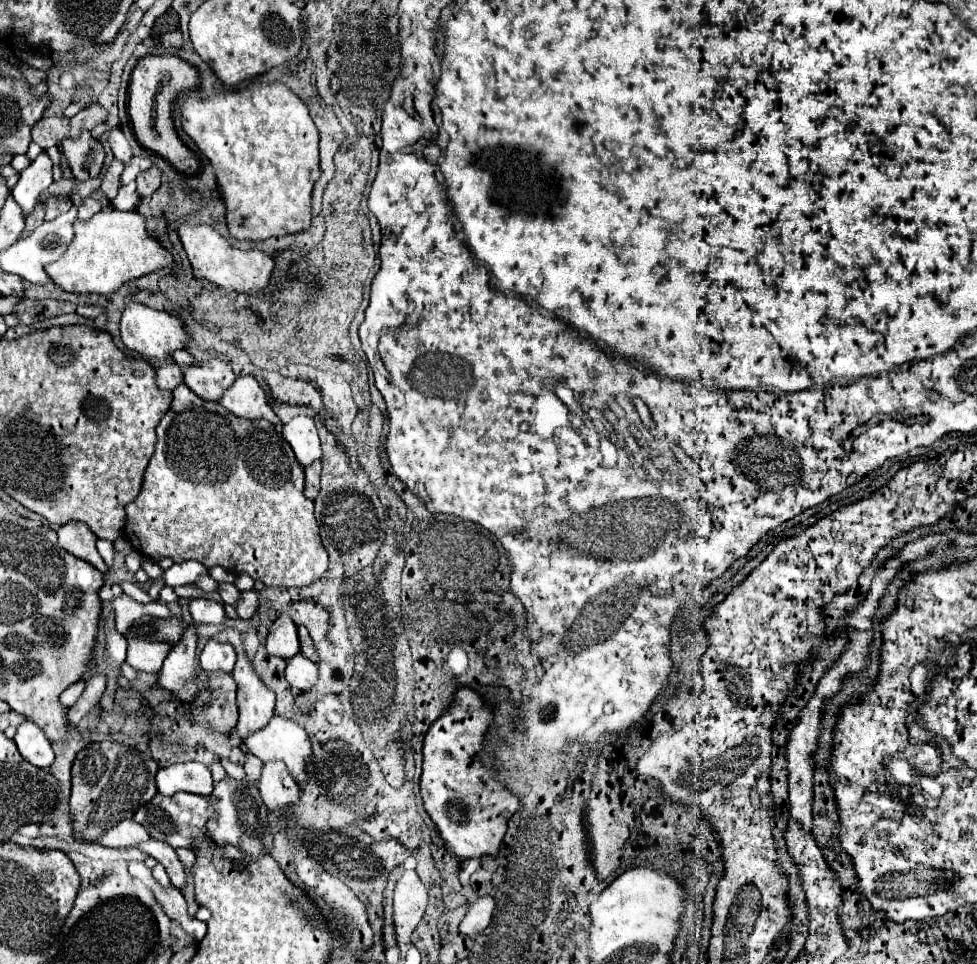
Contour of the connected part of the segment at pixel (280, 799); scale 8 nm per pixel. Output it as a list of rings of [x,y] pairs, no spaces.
[[[271,760],[263,762],[259,792],[265,806],[275,812],[283,806],[291,806],[293,802],[297,802],[299,786],[293,776],[289,776],[289,770],[285,768],[285,764],[281,764],[281,760]]]

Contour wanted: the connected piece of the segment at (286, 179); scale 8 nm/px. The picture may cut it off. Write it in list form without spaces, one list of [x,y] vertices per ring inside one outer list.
[[[255,82],[255,84],[251,84],[243,90],[227,92],[227,94],[221,92],[213,98],[191,96],[181,104],[181,124],[183,124],[185,134],[209,158],[209,162],[215,170],[217,184],[219,184],[219,190],[223,194],[223,202],[225,202],[225,208],[227,208],[227,216],[225,216],[227,226],[229,226],[229,232],[231,232],[233,238],[237,238],[237,240],[265,240],[265,238],[271,238],[271,236],[287,236],[287,234],[301,232],[305,228],[309,228],[309,224],[311,224],[311,190],[313,190],[315,180],[319,178],[319,132],[317,132],[317,126],[313,124],[313,120],[309,116],[307,106],[283,82],[271,82],[271,84]]]

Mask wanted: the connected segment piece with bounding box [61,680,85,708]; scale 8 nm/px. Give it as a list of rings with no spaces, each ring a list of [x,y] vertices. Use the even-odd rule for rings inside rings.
[[[79,680],[77,684],[71,684],[63,694],[61,694],[61,704],[65,706],[65,708],[69,708],[69,706],[73,706],[75,702],[77,702],[77,698],[81,696],[81,692],[83,692],[83,680]]]

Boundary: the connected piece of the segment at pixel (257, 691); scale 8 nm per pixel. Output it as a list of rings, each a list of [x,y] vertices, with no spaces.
[[[225,628],[223,632],[219,632],[215,636],[219,642],[229,642],[235,652],[237,652],[237,664],[233,668],[233,678],[237,682],[237,708],[239,708],[239,722],[237,722],[237,736],[245,738],[249,732],[255,732],[259,728],[265,728],[265,724],[271,720],[273,710],[275,710],[275,694],[261,682],[261,678],[257,676],[253,662],[247,658],[245,650],[243,650],[243,642],[241,642],[241,632],[235,628]]]

